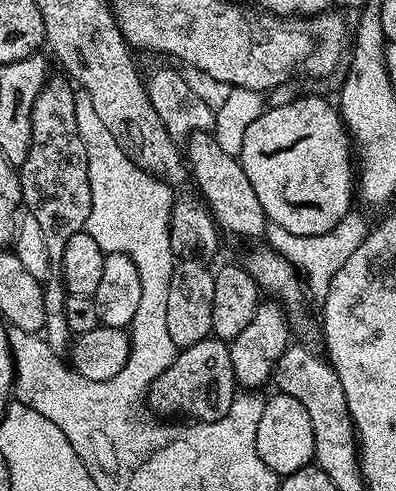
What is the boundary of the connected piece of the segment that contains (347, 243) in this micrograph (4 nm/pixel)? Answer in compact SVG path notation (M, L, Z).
M351 211L344 219L340 219L340 223L336 223L336 227L332 227L332 231L324 235L292 235L292 231L285 231L284 227L270 221L266 224L263 236L271 248L290 260L295 270L306 269L304 285L309 296L311 293L312 296L318 297L317 299L324 299L328 295L332 275L336 275L336 271L344 267L344 259L348 259L348 255L352 255L352 251L356 251L356 247L364 243L367 232L368 224L366 225L365 219L357 211Z

